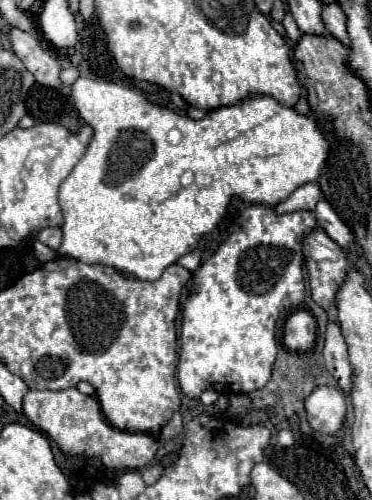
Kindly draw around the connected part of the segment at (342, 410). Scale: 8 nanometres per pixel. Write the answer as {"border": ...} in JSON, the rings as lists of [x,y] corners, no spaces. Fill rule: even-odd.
{"border":[[[318,386],[304,400],[304,406],[312,430],[320,434],[336,434],[342,428],[346,414],[346,400],[344,394],[338,392],[336,388]]]}

